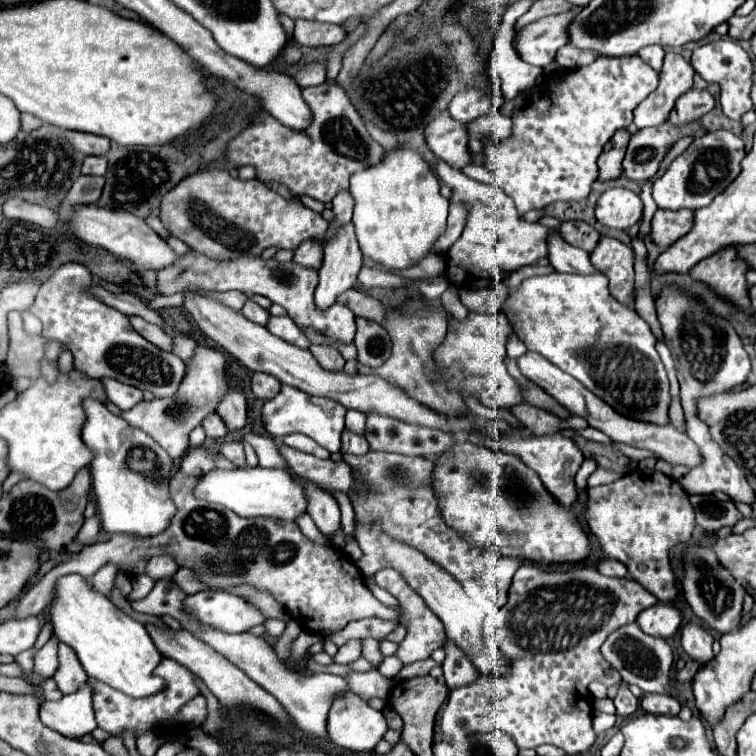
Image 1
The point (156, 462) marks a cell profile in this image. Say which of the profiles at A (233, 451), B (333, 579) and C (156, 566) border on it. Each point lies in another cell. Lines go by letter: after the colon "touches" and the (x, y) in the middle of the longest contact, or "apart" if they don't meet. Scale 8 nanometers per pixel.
A: apart
B: touches (167, 526)
C: apart

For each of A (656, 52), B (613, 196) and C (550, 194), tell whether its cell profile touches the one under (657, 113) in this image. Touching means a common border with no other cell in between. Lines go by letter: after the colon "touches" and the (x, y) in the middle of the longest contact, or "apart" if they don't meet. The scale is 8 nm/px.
A: touches (663, 59)
B: apart
C: touches (647, 96)

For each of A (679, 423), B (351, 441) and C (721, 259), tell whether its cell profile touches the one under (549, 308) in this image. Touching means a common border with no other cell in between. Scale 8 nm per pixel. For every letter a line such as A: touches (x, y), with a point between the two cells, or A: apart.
A: touches (668, 411)
B: apart
C: apart

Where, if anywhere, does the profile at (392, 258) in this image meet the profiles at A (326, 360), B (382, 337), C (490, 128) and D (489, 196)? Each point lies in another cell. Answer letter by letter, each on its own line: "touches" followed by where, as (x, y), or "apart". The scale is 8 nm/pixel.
A: apart
B: apart
C: apart
D: touches (437, 176)

